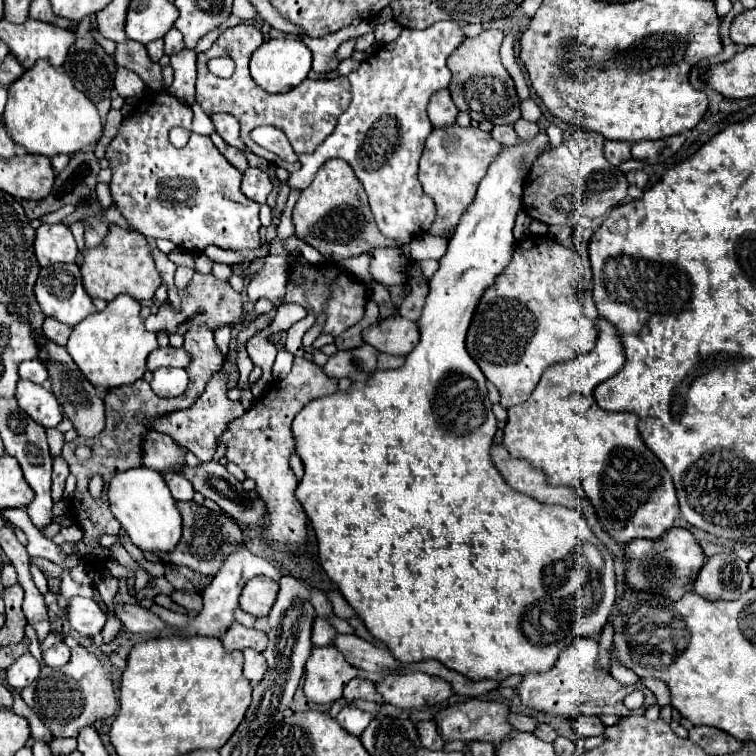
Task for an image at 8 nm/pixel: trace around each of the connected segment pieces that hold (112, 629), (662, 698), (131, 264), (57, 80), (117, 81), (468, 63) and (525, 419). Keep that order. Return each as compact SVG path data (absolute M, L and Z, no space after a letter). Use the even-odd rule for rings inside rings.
M110 609L106 611L106 617L108 617L108 621L106 621L106 625L104 625L104 629L102 629L100 635L102 635L104 641L112 641L118 635L118 631L120 631L120 621L112 615Z
M642 679L642 683L656 695L656 703L660 705L660 707L664 707L664 705L668 705L670 703L670 691L662 681L656 681L656 679Z
M110 225L110 233L106 235L106 239L94 249L84 249L82 257L84 257L84 261L80 265L82 281L92 299L98 297L104 301L112 301L120 293L128 293L136 301L152 299L156 287L162 285L162 279L154 267L146 237L142 237L140 233L120 229L118 225ZM140 265L144 269L142 283L140 283Z
M42 59L8 87L4 123L14 143L30 155L74 155L88 145L96 145L102 137L102 121L96 105L74 87L64 71Z
M118 67L116 77L114 77L114 89L124 99L140 97L144 93L144 83L136 73L132 73L132 71L124 69L124 67Z
M498 29L484 31L474 39L466 39L464 45L460 45L458 51L452 57L448 57L448 69L452 71L452 81L448 89L452 101L460 111L466 111L476 123L488 121L492 125L512 125L514 121L520 119L520 107L514 83L508 71L502 67L498 55L502 37L504 33Z
M598 319L600 337L592 353L578 355L544 371L538 387L522 405L508 409L508 423L504 427L504 447L512 457L526 459L532 467L542 469L552 485L572 485L582 489L584 497L594 505L600 525L620 545L632 539L660 539L680 517L676 489L672 477L660 459L644 445L638 433L636 413L608 413L594 401L594 390L602 382L614 377L624 365L624 351L612 325Z

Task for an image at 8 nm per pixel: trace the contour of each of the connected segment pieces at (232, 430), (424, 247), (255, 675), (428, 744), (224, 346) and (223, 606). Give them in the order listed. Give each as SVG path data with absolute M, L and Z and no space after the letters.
M296 357L288 377L278 381L276 389L268 397L258 399L248 413L234 419L220 437L220 441L228 443L226 459L236 463L246 477L256 481L256 493L266 501L268 527L264 529L264 539L268 539L274 547L298 547L306 541L306 513L294 495L298 481L290 469L290 455L296 451L292 421L308 401L336 393L336 385L338 379L328 377L322 367Z
M424 233L424 235L418 235L408 245L408 249L414 261L422 261L422 259L440 259L446 253L446 245L448 245L448 239Z
M244 649L244 677L252 683L258 683L264 673L266 673L268 665L266 659L262 657L262 653L254 651L254 649Z
M420 721L416 723L418 733L420 733L420 741L426 749L438 751L444 747L444 739L438 735L438 725L434 721Z
M220 327L214 335L216 335L216 345L218 345L218 349L222 351L222 355L224 355L226 363L228 363L228 349L230 349L230 343L234 339L232 327Z
M242 547L240 551L236 551L236 553L232 553L232 555L226 557L224 567L218 571L218 575L216 575L216 577L212 579L212 583L206 587L206 591L204 591L204 609L200 611L200 615L189 617L187 614L168 611L168 609L160 607L160 605L152 605L150 611L156 613L158 617L162 617L164 621L172 623L172 625L196 629L196 635L206 635L206 637L216 637L216 639L220 639L220 637L224 635L224 631L228 631L228 627L234 623L234 611L238 609L238 597L240 597L240 593L242 593L246 581L250 581L250 579L256 577L256 575L268 575L268 577L272 577L274 581L278 581L282 573L280 573L272 563L268 563L266 559L252 555L246 547Z

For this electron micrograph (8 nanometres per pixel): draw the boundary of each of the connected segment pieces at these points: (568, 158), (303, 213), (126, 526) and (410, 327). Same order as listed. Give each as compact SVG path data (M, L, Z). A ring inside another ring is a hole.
M578 131L566 139L560 147L544 151L532 165L524 185L524 211L546 225L570 225L576 227L580 217L600 219L618 207L628 189L624 173L610 165L602 153L604 137L588 131Z
M330 159L318 169L314 181L302 191L300 199L296 201L292 221L296 225L296 237L334 261L358 257L374 247L396 245L378 231L362 183L354 175L352 167L340 159Z
M136 467L130 471L122 471L112 477L108 487L108 499L110 509L122 529L130 535L130 541L140 551L174 551L176 543L182 535L182 519L176 509L176 501L170 495L170 489L166 487L162 473Z
M400 315L388 317L374 327L364 331L364 341L370 343L380 353L390 355L408 355L420 339L418 325Z

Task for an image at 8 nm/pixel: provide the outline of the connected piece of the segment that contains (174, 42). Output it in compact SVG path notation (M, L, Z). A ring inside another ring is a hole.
M170 29L166 35L164 35L164 53L166 55L176 55L184 49L184 41L182 41L182 35L178 29Z

